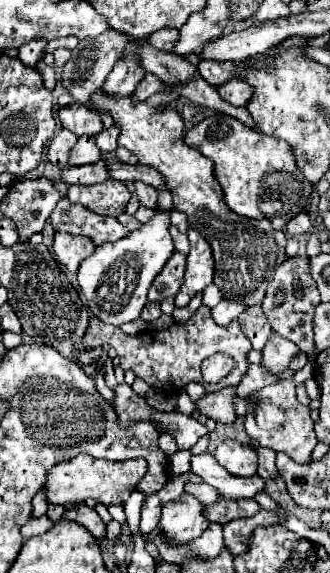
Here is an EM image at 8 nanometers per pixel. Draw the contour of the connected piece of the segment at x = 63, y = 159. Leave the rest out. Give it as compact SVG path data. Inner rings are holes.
M61 129L61 131L53 137L53 141L51 141L51 145L49 145L47 161L53 163L53 165L57 165L57 167L67 167L67 157L69 157L69 151L71 151L71 147L75 145L75 141L77 141L77 137L75 137L71 131Z

